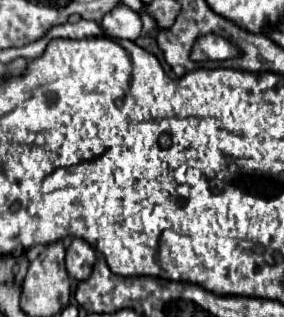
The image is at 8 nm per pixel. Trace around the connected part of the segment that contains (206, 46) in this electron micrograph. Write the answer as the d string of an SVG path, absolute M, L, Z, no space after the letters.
M200 36L200 40L196 40L196 44L192 46L194 62L220 62L230 60L232 56L236 56L236 48L232 48L232 44L228 44L228 40L224 40L222 36Z

